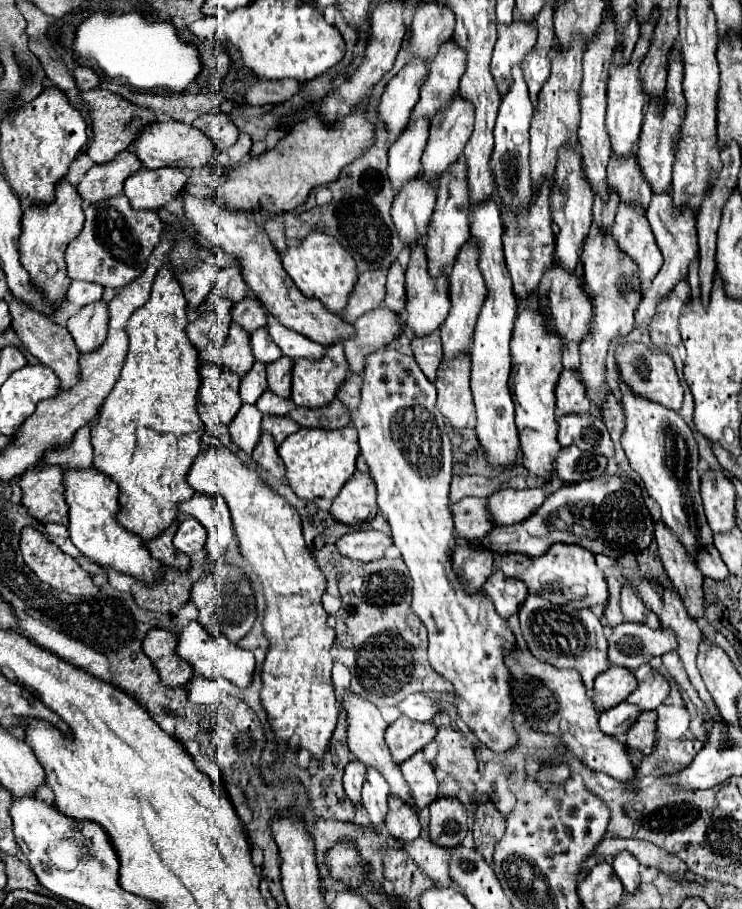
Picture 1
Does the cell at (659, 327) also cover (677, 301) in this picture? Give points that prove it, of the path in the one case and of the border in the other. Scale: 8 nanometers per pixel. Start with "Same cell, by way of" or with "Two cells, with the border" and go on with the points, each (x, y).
Same cell, by way of (666, 317)

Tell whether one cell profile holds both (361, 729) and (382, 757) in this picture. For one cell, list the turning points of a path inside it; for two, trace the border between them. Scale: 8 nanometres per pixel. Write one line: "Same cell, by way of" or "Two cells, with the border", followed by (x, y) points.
Same cell, by way of (371, 744)

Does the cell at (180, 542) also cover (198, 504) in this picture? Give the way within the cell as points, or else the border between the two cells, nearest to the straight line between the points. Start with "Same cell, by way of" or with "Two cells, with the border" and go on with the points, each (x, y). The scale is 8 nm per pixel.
Two cells, with the border (182, 516), (188, 515), (195, 518), (208, 530), (209, 536), (205, 541), (203, 552)

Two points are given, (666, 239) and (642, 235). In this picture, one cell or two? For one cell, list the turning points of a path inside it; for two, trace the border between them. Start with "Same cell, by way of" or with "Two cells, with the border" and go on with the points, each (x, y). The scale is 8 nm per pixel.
Two cells, with the border (643, 287), (652, 283), (652, 280), (663, 266), (663, 254), (656, 244), (654, 233), (644, 214)

